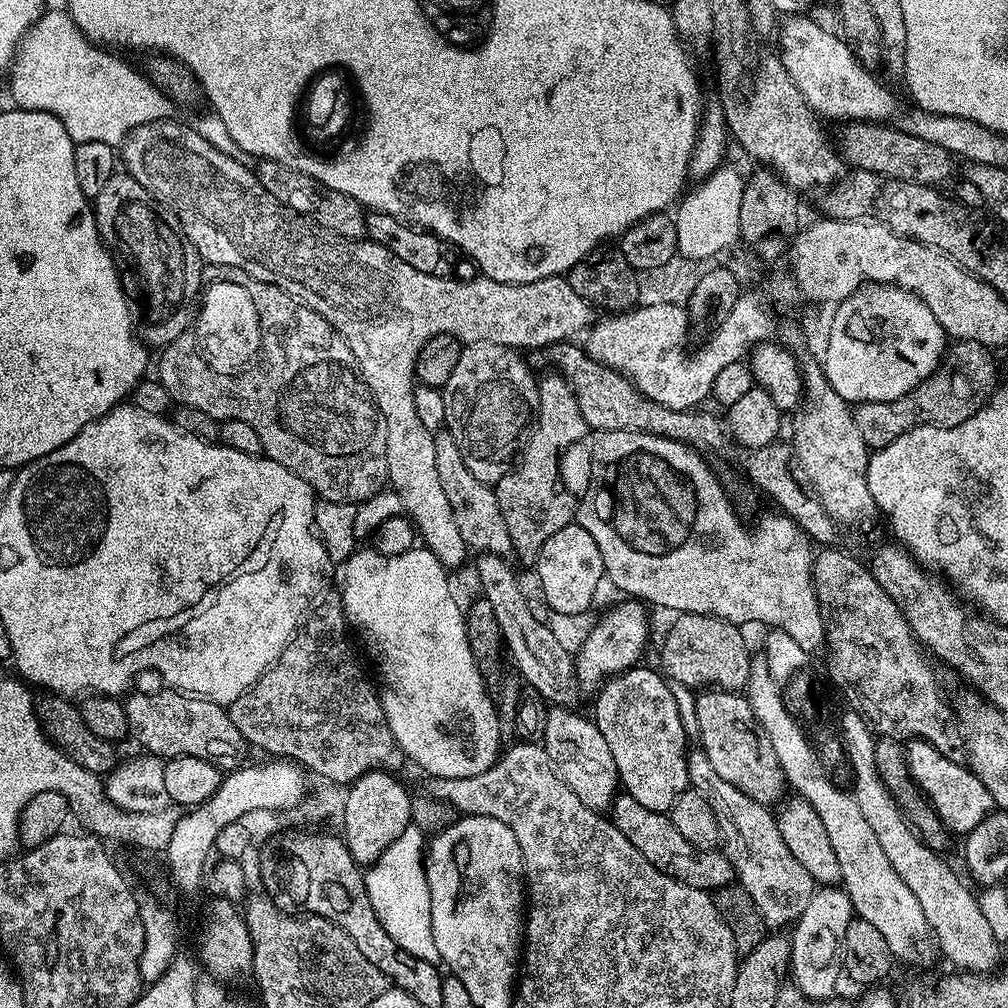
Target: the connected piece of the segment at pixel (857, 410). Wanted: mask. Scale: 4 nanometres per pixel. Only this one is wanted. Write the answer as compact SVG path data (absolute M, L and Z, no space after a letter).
M973 340L953 343L946 352L946 366L933 372L928 379L916 388L911 388L902 398L894 398L890 402L862 402L855 405L852 417L858 426L858 434L862 434L869 449L875 450L886 447L894 442L894 438L922 424L949 428L966 422L992 397L997 387L996 364L992 361L992 356L993 353L985 344Z

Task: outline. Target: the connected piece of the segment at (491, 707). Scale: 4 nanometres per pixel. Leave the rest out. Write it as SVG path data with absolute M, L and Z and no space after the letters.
M368 546L361 550L356 550L342 564L344 569L344 618L353 629L360 631L360 636L364 639L364 644L368 647L368 652L372 655L374 663L380 667L380 676L384 679L382 684L382 703L386 722L398 742L398 746L404 751L405 757L412 760L428 776L441 776L442 778L474 778L474 774L482 774L490 770L502 755L502 745L498 734L498 718L496 717L496 706L493 697L488 697L490 692L489 685L484 683L484 676L480 668L476 665L476 659L470 648L468 641L468 626L466 623L466 612L456 601L456 596L452 593L452 584L448 581L450 576L449 569L445 568L444 563L438 559L429 548L417 546L410 549L406 554L394 554L387 556L376 551L375 547Z

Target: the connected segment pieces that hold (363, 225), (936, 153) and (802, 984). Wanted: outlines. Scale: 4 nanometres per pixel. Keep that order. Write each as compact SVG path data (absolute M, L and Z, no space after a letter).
M260 160L257 165L254 171L258 182L267 192L274 194L280 204L285 204L287 208L308 217L309 220L315 220L326 230L344 236L347 240L365 239L368 230L366 212L354 198L338 194L338 190L330 190L330 186L322 186L322 182L310 178L310 174L302 174L282 162Z
M860 122L845 128L848 129L838 139L838 151L853 169L861 168L867 172L882 174L886 178L933 186L943 185L943 180L953 179L952 153L942 146L934 146L934 142L922 142L922 138L914 138L914 134L906 134L897 128L871 122Z
M824 886L810 898L790 932L792 958L790 974L796 978L795 987L810 1000L827 1000L836 988L836 979L841 979L844 970L844 939L846 926L854 919L852 903L843 887Z

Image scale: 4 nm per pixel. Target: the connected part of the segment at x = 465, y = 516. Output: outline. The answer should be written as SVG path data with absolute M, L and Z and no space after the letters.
M441 430L435 433L434 439L434 466L438 466L438 482L442 482L442 490L450 502L452 517L462 533L462 538L468 543L469 549L477 553L507 557L512 552L512 543L506 530L506 522L502 518L502 510L498 510L495 491L489 485L478 482L474 474L470 474L462 458L462 450L458 450L451 432Z

